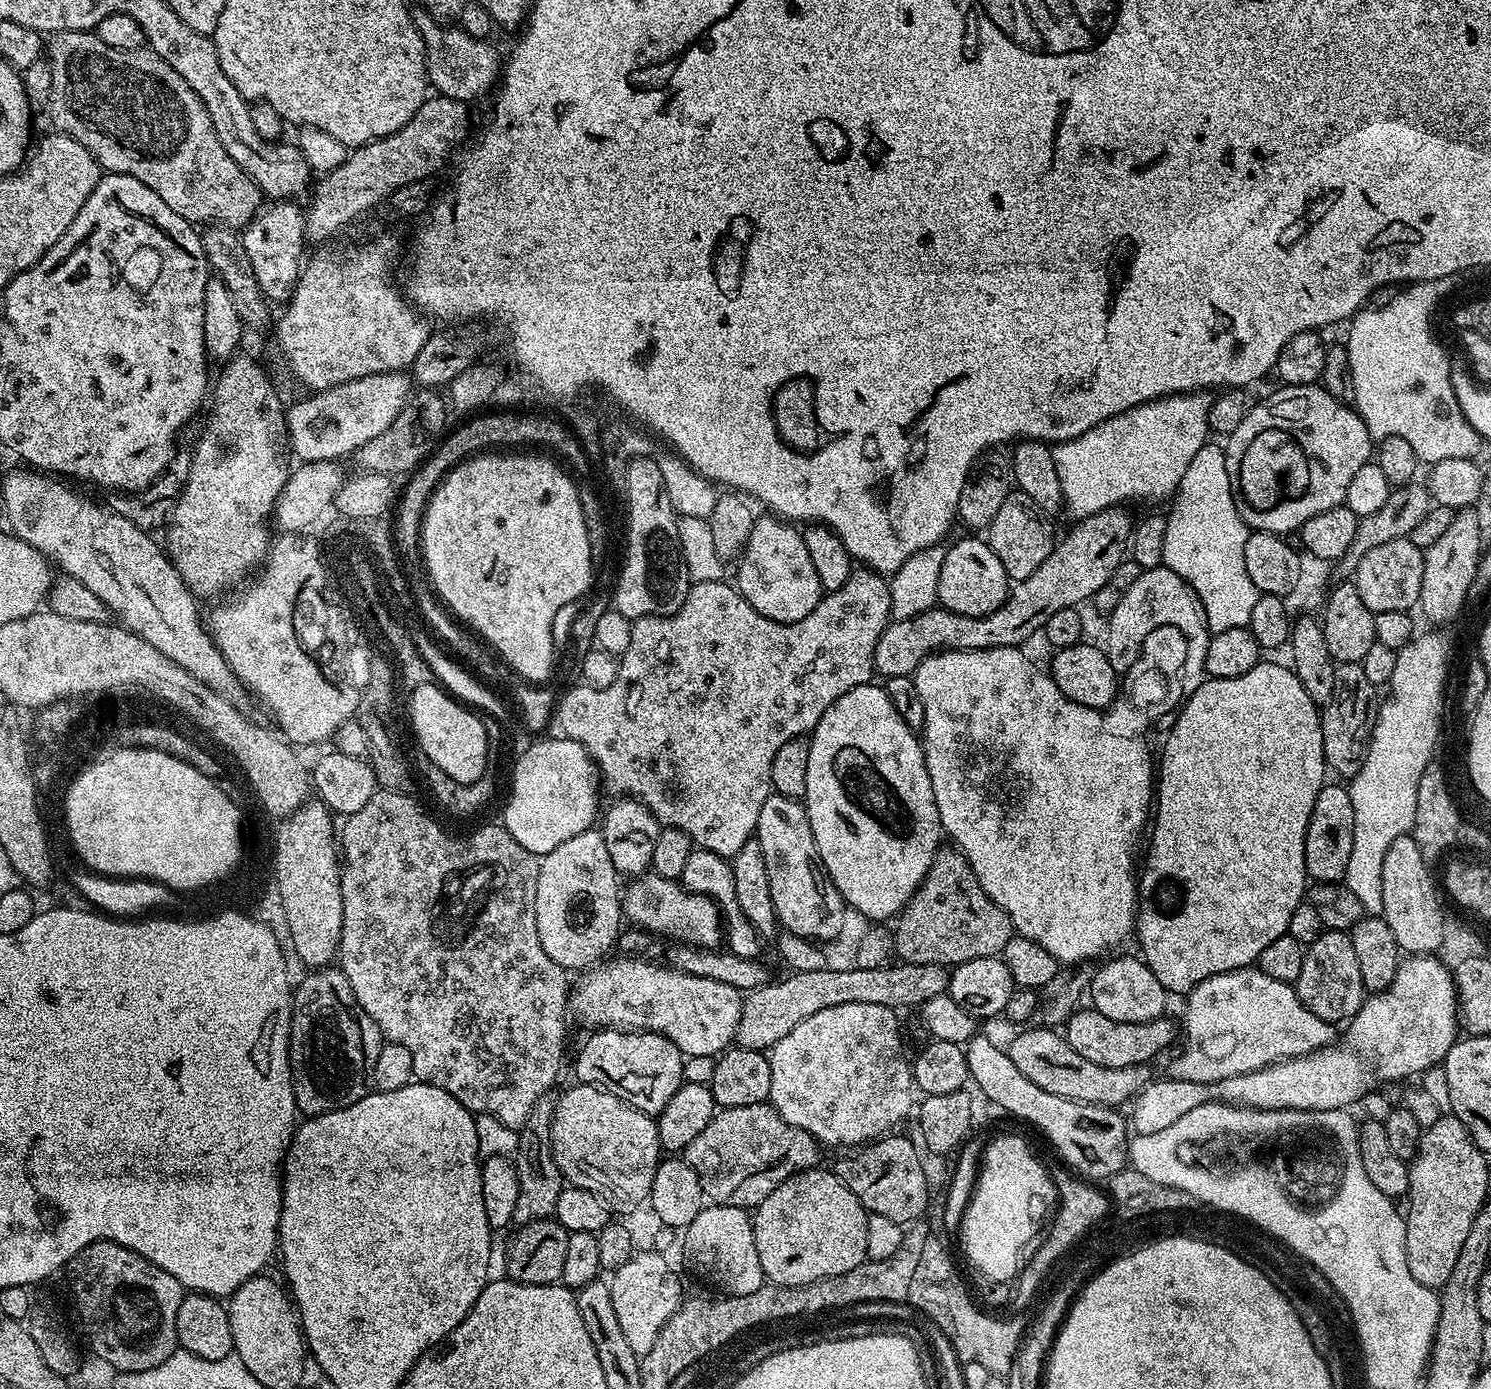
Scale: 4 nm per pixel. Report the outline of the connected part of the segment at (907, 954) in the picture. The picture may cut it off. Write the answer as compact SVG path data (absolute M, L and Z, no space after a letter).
M952 846L937 852L926 878L894 920L896 954L906 964L955 966L974 958L1000 956L1013 934L1006 910L982 890L970 862Z

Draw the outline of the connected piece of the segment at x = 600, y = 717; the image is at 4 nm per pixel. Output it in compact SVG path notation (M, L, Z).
M853 570L846 582L833 592L821 595L818 606L806 614L806 618L798 618L798 622L779 624L754 610L750 602L731 583L724 580L714 582L693 583L686 594L686 602L674 614L669 616L643 616L631 621L630 646L619 657L617 677L610 686L596 688L581 686L572 688L564 697L560 696L555 709L555 719L560 719L560 728L565 737L578 742L592 755L596 763L602 788L616 798L628 797L641 802L655 814L661 825L677 828L691 838L693 845L706 850L714 850L714 854L731 858L746 846L746 842L756 834L758 814L762 814L762 802L773 795L770 766L774 766L774 754L784 743L796 736L807 737L816 723L826 714L826 710L842 694L854 690L854 686L869 683L874 676L874 646L878 646L878 638L882 638L882 630L890 623L891 590L889 581L879 572L871 570Z

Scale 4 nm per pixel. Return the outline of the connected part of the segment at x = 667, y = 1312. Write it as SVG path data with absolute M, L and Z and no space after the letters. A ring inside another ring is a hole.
M653 1250L633 1253L625 1266L615 1269L614 1278L609 1283L618 1323L628 1345L639 1356L648 1353L654 1346L662 1326L673 1316L684 1298L680 1278L666 1259L663 1253Z

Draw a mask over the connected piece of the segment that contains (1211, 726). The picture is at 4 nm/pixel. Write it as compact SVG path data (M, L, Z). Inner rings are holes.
M1261 662L1254 666L1254 670L1238 674L1238 678L1205 679L1171 721L1172 733L1164 744L1164 757L1161 760L1159 757L1158 760L1158 783L1154 788L1154 823L1150 828L1152 841L1148 844L1148 857L1145 860L1143 857L1142 871L1138 876L1138 903L1134 929L1135 939L1140 939L1139 955L1144 963L1150 966L1154 978L1162 982L1164 991L1169 994L1175 992L1187 994L1206 978L1255 965L1262 950L1266 950L1266 946L1270 946L1274 938L1288 935L1290 918L1305 899L1306 885L1310 880L1304 857L1306 830L1310 826L1314 798L1318 798L1326 783L1324 777L1326 765L1322 750L1321 709L1310 698L1310 694L1306 694L1306 686L1298 682L1295 671L1285 664Z

